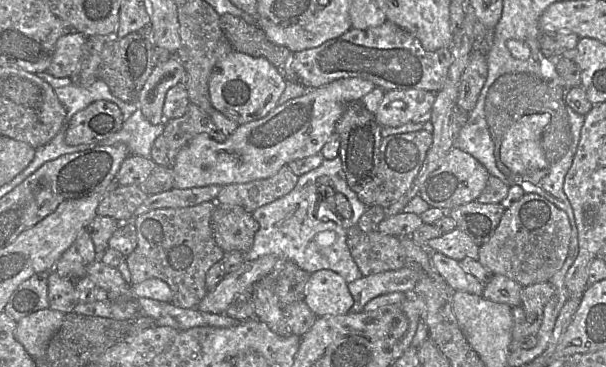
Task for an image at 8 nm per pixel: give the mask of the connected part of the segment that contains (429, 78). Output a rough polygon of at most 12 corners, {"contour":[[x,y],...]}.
{"contour":[[389,20],[291,57],[308,89],[358,77],[385,91],[444,87],[450,48]]}

